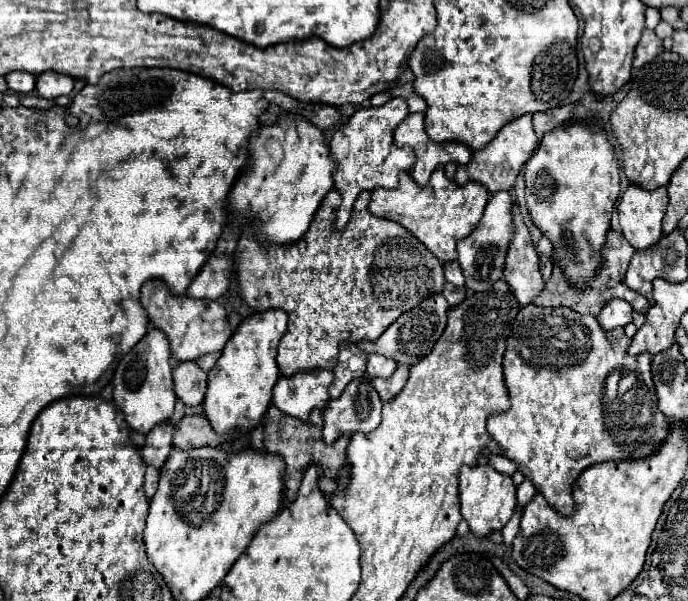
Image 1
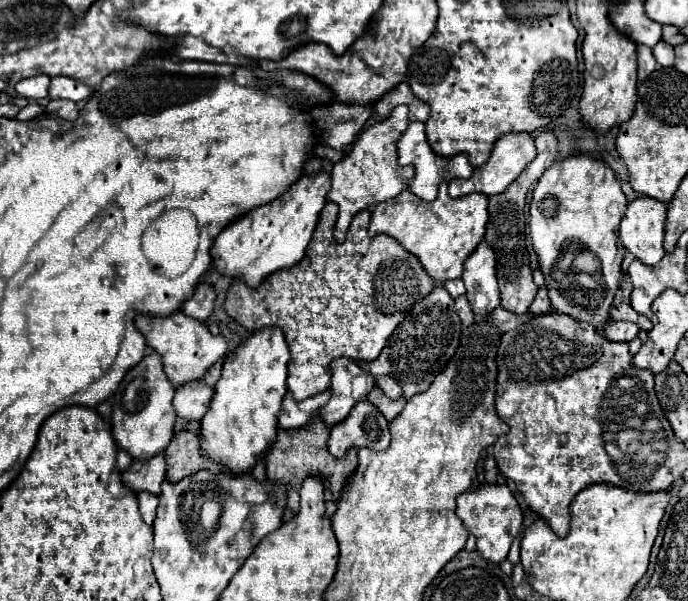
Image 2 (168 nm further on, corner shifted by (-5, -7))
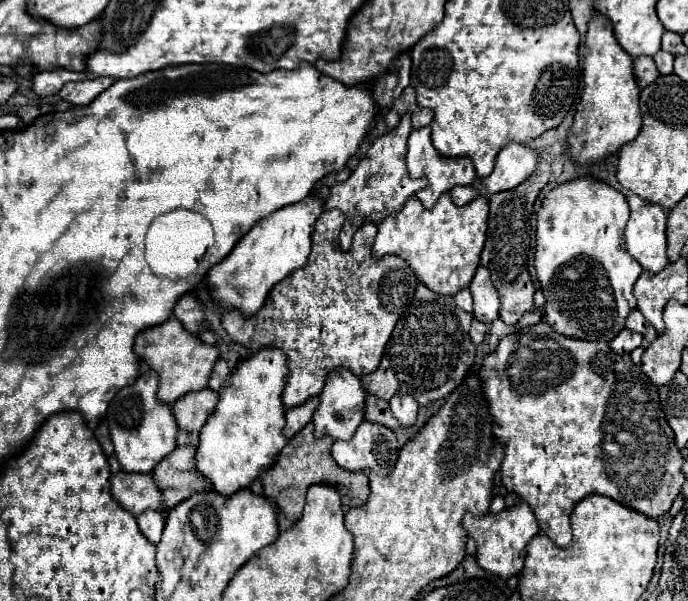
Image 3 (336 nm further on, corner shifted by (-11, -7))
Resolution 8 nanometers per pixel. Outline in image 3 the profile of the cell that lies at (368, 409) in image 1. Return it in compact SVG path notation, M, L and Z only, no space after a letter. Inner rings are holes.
M362 421L350 441L336 441L332 445L332 459L346 471L374 469L378 477L386 477L398 459L396 433L382 425Z

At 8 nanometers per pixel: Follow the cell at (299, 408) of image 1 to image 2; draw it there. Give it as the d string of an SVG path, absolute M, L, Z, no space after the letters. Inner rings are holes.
M326 389L324 393L318 393L314 397L304 399L304 401L294 401L294 397L290 393L286 393L286 397L282 401L282 411L280 411L280 417L278 417L278 425L282 429L304 427L330 401L330 393L332 391Z

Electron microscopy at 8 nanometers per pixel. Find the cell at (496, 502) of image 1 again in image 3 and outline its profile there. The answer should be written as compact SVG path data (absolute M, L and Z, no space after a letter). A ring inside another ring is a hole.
M524 501L516 503L510 509L504 509L500 513L486 513L484 517L472 517L470 513L466 513L462 523L464 523L464 531L468 533L468 537L472 537L476 541L478 565L484 571L488 571L496 577L502 577L502 579L508 579L522 571L524 559L526 559L526 545L540 531L532 509L528 509L528 505L524 505Z

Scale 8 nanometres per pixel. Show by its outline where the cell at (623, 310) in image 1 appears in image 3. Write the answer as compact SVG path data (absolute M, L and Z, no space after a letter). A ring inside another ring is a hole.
M622 329L616 335L616 339L610 343L610 349L614 353L632 353L640 345L642 345L642 337L638 333L632 333L630 329Z

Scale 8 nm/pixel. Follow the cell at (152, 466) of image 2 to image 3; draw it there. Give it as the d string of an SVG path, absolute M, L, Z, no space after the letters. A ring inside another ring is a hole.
M114 473L110 477L112 483L112 497L130 511L134 517L144 513L146 509L162 509L160 493L152 481L152 475L148 477L124 477L124 473Z

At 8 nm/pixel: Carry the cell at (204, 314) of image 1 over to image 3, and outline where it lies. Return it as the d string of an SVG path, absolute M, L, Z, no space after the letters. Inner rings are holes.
M172 315L162 325L156 325L156 327L150 327L150 329L138 333L134 351L142 361L146 361L150 365L150 369L154 369L158 373L156 397L158 397L158 401L162 401L166 405L172 405L176 399L184 397L186 393L208 387L212 367L218 359L216 347L204 345L196 335L188 333L180 325L180 321L176 321Z

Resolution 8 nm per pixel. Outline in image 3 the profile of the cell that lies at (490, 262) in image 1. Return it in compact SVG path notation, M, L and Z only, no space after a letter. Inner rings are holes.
M480 265L472 283L470 293L474 299L474 317L482 323L492 323L500 311L500 299L496 297L496 289L488 277L488 271Z

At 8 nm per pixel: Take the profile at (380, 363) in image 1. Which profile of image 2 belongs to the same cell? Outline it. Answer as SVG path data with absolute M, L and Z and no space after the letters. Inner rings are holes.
M378 377L378 383L376 383L390 399L398 399L402 395L402 387L398 385L398 381L394 381L394 377Z

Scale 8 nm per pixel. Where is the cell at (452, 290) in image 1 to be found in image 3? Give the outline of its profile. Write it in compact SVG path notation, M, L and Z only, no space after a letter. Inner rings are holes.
M474 319L474 321L472 321L472 329L470 329L472 343L474 343L474 345L480 345L480 343L484 341L486 333L488 333L488 325L480 325L480 321Z

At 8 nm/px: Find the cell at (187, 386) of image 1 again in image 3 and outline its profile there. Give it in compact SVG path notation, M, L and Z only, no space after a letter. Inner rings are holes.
M200 389L190 393L188 397L180 397L176 405L172 405L172 413L180 431L198 433L208 417L214 413L218 401L218 393L212 389Z

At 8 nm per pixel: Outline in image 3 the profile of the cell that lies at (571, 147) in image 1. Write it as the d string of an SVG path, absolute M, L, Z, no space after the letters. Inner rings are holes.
M580 177L580 179L574 179L570 183L562 183L562 185L558 185L552 191L546 193L546 199L540 205L538 221L536 221L536 261L534 261L534 267L536 267L536 277L540 281L540 289L542 289L544 297L546 297L544 321L554 331L558 331L560 335L566 335L566 337L572 337L572 339L582 339L582 341L606 341L606 343L610 343L624 329L624 323L626 323L626 317L630 315L630 311L636 309L636 299L634 299L632 289L634 289L634 283L640 277L642 269L640 269L638 261L634 257L628 257L628 251L624 249L622 233L624 233L628 217L630 217L630 207L626 203L624 195L620 191L608 187L606 183L600 183L600 181L592 179L592 177Z

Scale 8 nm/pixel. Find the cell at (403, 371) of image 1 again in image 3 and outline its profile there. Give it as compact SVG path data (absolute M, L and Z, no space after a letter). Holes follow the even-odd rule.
M366 395L366 415L364 415L364 419L378 423L378 425L384 425L392 431L396 431L400 427L400 423L392 417L392 411L388 409L388 403L380 401L378 397L372 397L372 395Z

